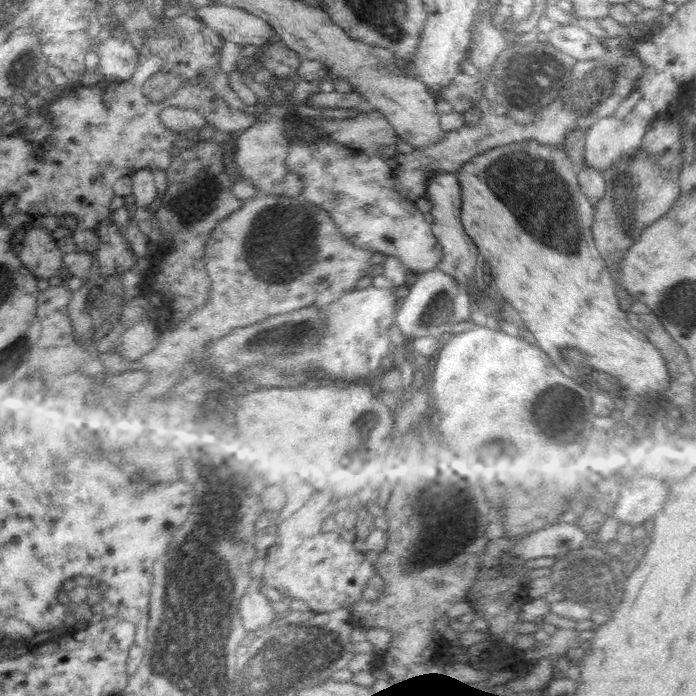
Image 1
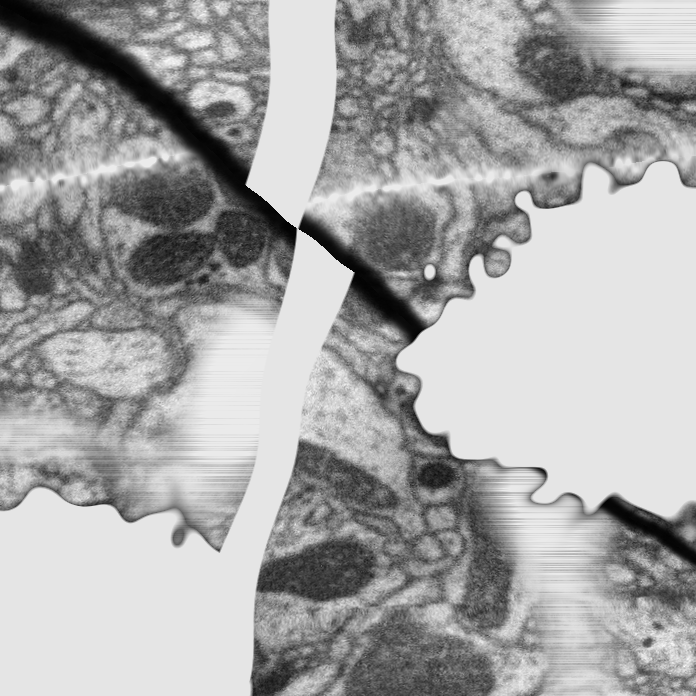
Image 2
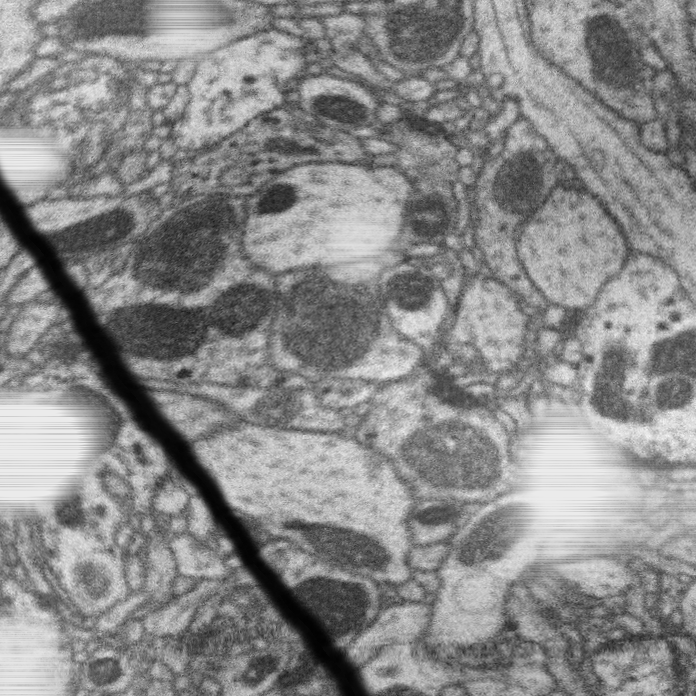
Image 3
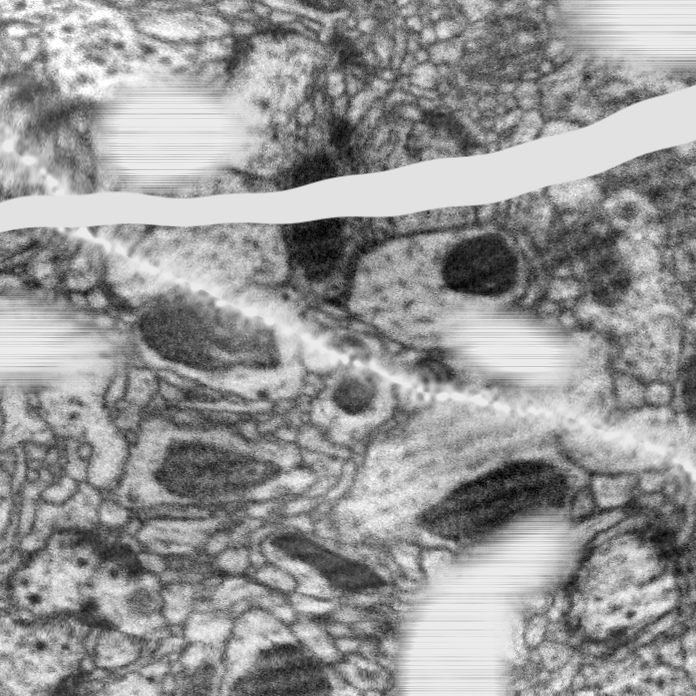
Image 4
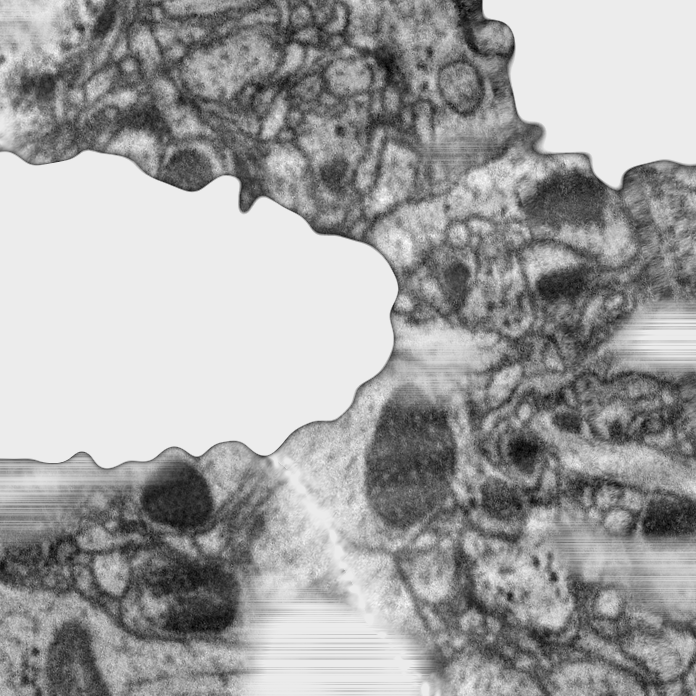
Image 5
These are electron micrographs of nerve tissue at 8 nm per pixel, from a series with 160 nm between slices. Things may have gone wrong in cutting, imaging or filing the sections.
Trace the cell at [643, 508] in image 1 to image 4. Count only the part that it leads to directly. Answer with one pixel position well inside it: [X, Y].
[571, 190]

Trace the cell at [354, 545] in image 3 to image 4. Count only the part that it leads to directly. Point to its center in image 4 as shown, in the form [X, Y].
[482, 472]

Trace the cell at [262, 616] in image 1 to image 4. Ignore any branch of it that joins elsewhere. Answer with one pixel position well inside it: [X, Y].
[181, 26]

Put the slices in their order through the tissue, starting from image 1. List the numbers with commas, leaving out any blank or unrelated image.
1, 5, 4, 2, 3

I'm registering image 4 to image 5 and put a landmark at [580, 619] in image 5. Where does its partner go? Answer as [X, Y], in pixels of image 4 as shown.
[676, 636]

